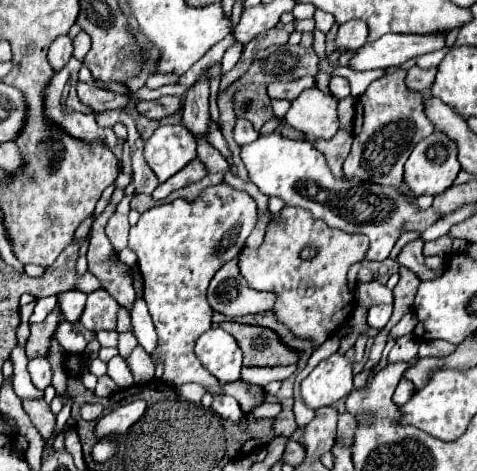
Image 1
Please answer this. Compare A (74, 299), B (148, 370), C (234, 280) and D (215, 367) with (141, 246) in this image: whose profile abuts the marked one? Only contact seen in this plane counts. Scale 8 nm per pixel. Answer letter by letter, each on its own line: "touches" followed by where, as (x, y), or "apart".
A: apart
B: touches (151, 359)
C: touches (212, 278)
D: touches (201, 362)

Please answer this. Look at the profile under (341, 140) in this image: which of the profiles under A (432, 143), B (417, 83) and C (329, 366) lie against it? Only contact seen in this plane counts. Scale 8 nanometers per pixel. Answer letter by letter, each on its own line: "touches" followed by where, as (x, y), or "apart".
A: apart
B: apart
C: apart

